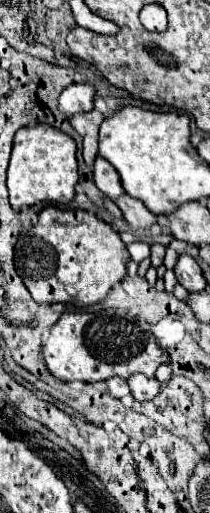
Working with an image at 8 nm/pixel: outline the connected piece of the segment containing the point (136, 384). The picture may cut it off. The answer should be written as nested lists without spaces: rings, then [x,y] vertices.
[[[134,373],[132,377],[128,377],[128,387],[136,401],[148,401],[148,399],[156,397],[160,391],[160,383],[156,379],[148,379],[140,373]]]

